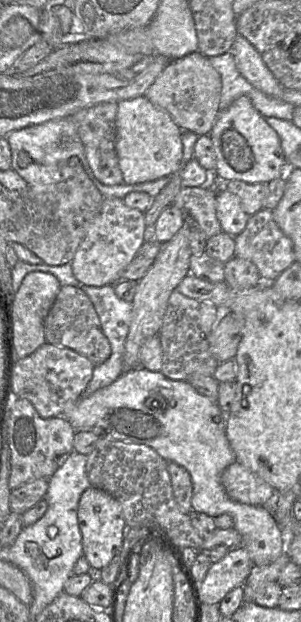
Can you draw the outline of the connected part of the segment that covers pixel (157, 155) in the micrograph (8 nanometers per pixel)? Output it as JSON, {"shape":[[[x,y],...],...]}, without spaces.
{"shape":[[[145,95],[117,102],[116,152],[123,183],[138,184],[180,172],[183,163],[182,129],[170,114],[154,105]]]}

